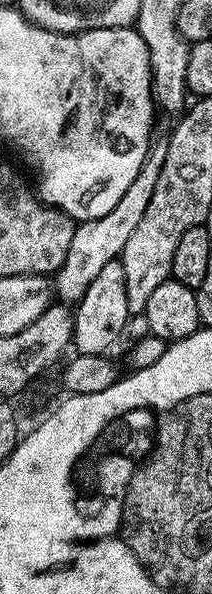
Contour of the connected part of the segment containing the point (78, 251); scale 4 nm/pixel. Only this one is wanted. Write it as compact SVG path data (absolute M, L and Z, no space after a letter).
M154 136L149 143L147 155L143 159L143 167L139 167L139 175L135 175L135 180L132 181L131 187L127 187L123 199L119 199L119 203L115 203L115 207L107 211L107 215L99 219L82 221L74 228L71 235L71 248L67 250L67 259L63 259L63 267L55 274L55 293L62 302L81 301L87 287L91 287L95 275L99 275L99 270L106 263L120 258L123 247L127 247L127 239L131 239L131 234L135 232L139 219L143 219L147 211L147 203L151 203L155 183L159 183L159 171L163 171L163 163L167 160L168 146L168 136Z

